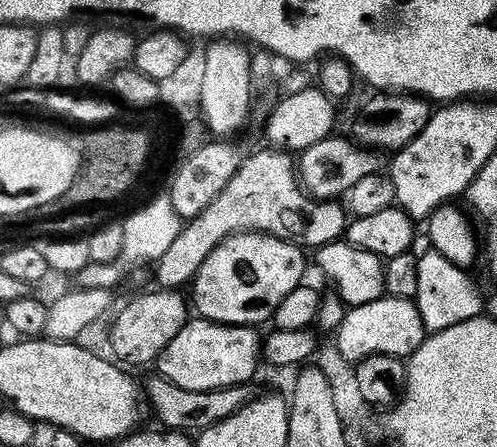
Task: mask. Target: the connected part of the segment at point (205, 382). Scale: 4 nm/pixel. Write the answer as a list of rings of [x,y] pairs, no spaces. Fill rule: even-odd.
[[[195,319],[187,321],[186,326],[172,338],[157,360],[157,373],[180,388],[192,391],[208,391],[251,381],[257,366],[260,366],[261,337],[258,332],[250,326]]]

